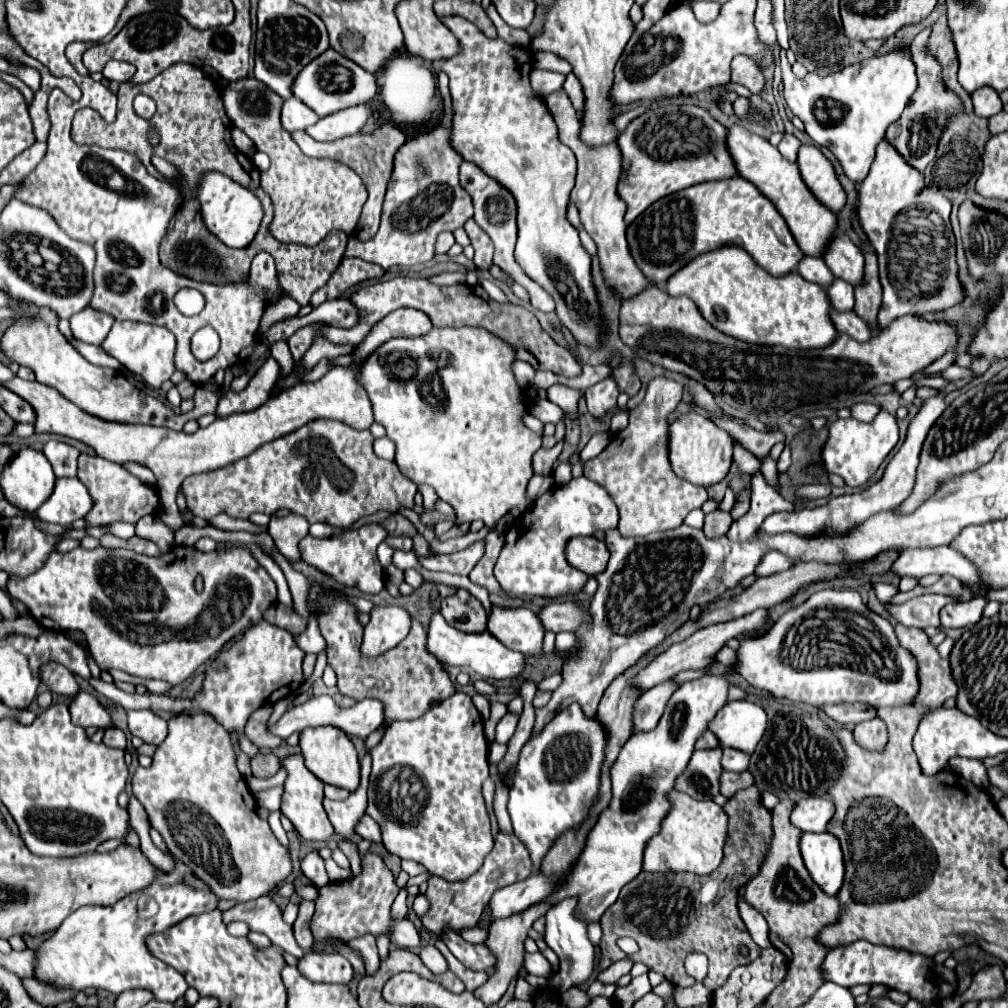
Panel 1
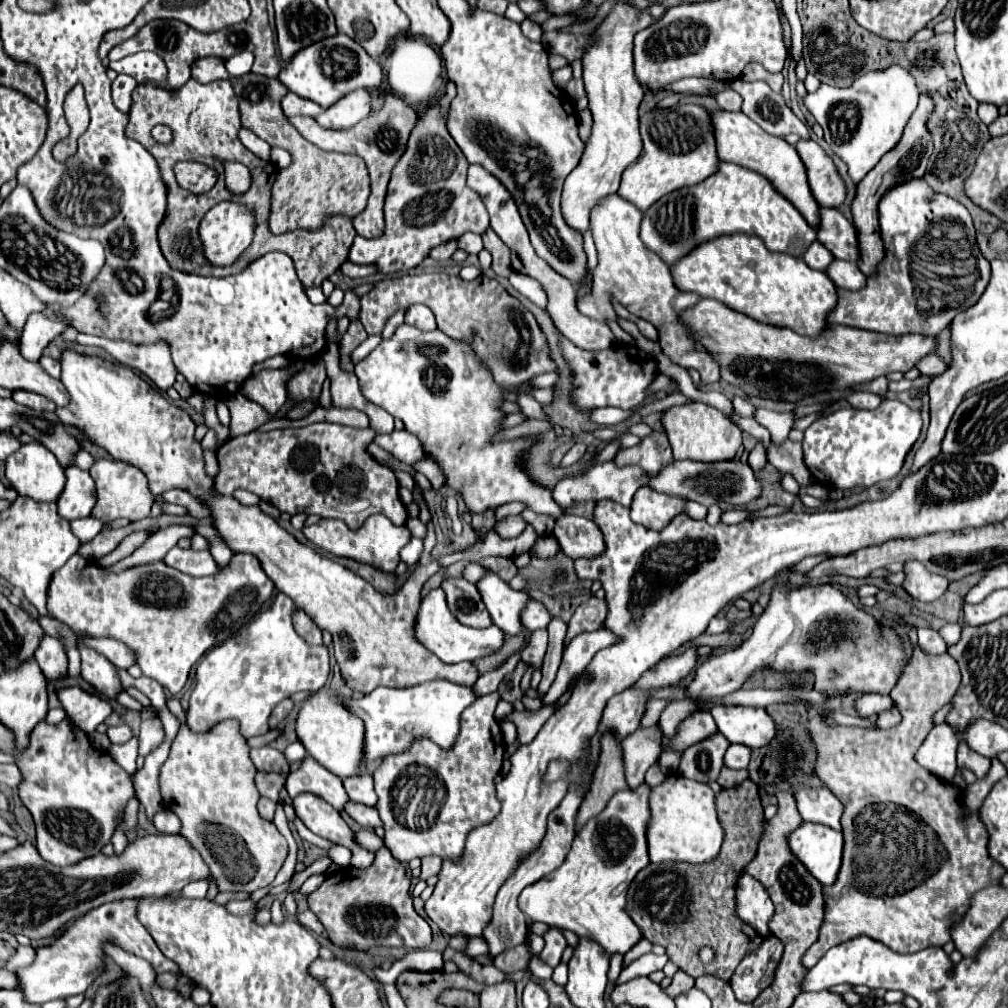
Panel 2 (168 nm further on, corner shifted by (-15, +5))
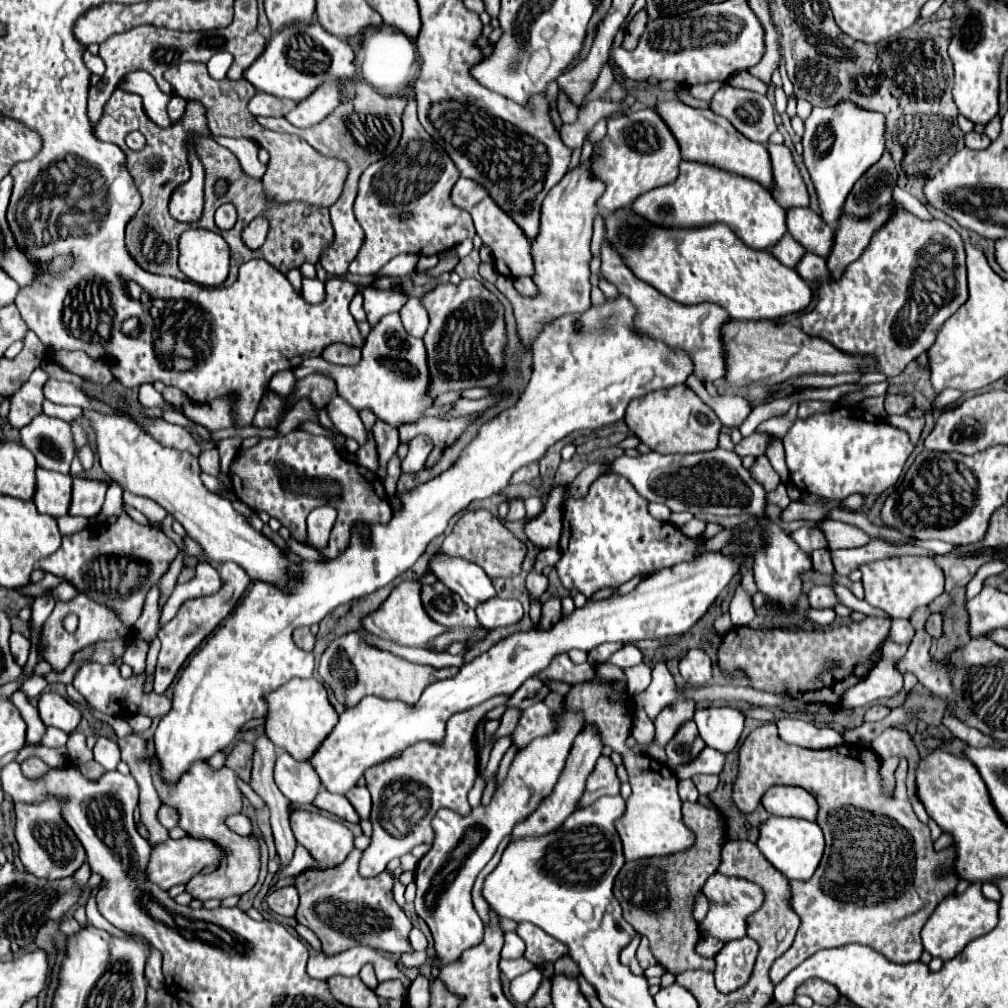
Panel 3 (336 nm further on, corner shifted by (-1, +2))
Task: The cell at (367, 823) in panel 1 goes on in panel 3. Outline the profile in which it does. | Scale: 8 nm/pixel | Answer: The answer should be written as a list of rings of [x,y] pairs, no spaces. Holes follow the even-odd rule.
[[[325,788],[319,790],[319,794],[317,794],[317,798],[315,798],[313,804],[315,804],[317,808],[321,808],[321,810],[327,810],[327,812],[331,812],[331,814],[335,814],[335,816],[347,820],[347,822],[357,824],[357,822],[361,820],[359,814],[357,814],[355,808],[347,802],[345,796],[329,794],[329,790],[325,790]]]

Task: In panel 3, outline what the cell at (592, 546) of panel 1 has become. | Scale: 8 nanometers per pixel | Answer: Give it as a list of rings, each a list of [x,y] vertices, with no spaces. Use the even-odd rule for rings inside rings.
[[[555,488],[549,494],[549,504],[545,508],[545,512],[537,518],[533,518],[527,526],[525,526],[525,534],[527,538],[537,546],[537,548],[555,548],[559,546],[561,540],[561,510],[559,510],[559,502],[563,498],[563,490],[565,488]]]

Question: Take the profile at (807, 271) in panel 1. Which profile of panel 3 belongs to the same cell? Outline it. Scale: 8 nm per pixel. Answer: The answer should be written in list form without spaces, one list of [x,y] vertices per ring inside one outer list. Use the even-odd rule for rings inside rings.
[[[785,234],[785,236],[781,238],[781,242],[773,246],[771,254],[773,254],[781,264],[785,264],[785,266],[789,266],[789,268],[795,268],[797,262],[805,256],[805,250],[803,250],[801,244],[797,244],[797,242],[793,240],[793,236]]]

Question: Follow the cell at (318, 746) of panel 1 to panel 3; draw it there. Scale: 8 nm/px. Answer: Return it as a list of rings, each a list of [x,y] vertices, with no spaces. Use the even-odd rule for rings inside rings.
[[[293,678],[279,690],[271,692],[265,700],[269,704],[267,722],[265,722],[267,738],[277,748],[281,748],[281,750],[289,752],[293,758],[297,758],[299,762],[303,762],[303,760],[309,762],[309,758],[317,752],[317,746],[321,746],[321,742],[331,734],[333,726],[337,726],[339,714],[335,712],[333,704],[329,702],[329,694],[327,694],[325,686],[315,678],[309,678],[309,680]]]

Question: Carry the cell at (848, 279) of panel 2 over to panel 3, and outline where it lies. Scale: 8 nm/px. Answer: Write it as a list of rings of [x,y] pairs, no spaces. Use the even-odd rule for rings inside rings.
[[[805,254],[803,260],[797,266],[797,272],[801,274],[803,280],[807,280],[809,284],[815,284],[817,280],[831,280],[833,276],[829,274],[829,268],[825,266],[825,258],[817,256],[817,254]]]

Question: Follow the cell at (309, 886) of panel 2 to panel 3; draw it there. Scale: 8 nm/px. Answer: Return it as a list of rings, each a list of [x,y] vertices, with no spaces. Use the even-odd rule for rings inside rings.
[[[283,886],[283,888],[277,888],[275,892],[271,892],[267,896],[267,902],[269,902],[269,908],[281,916],[295,916],[295,910],[299,906],[299,894],[297,894],[297,888],[293,886]]]

